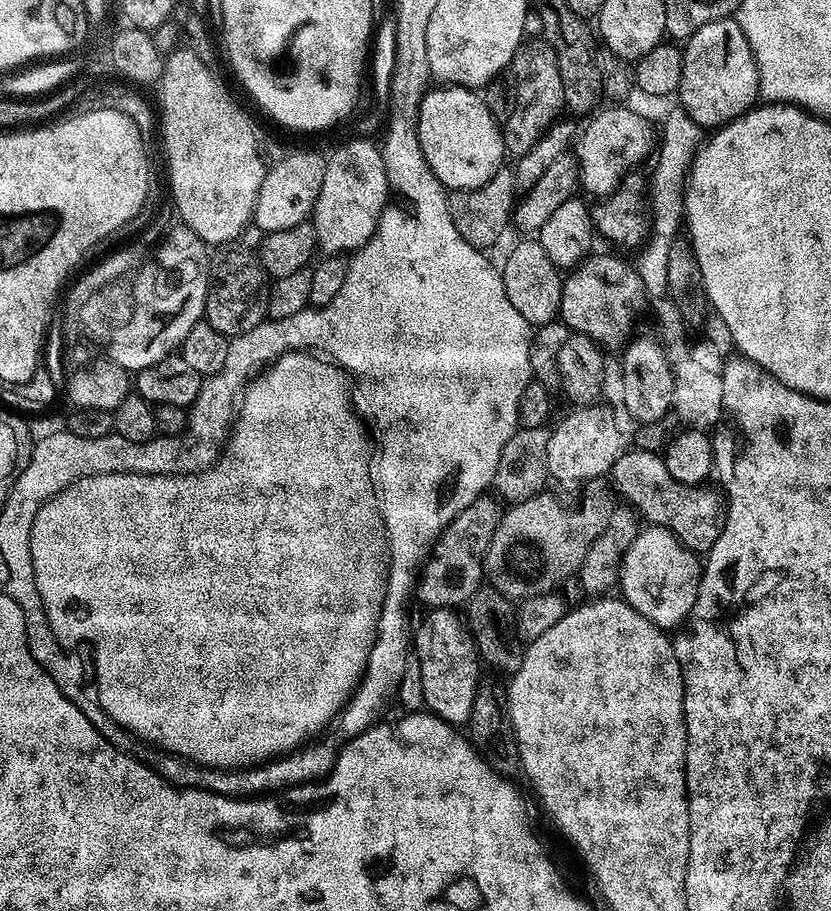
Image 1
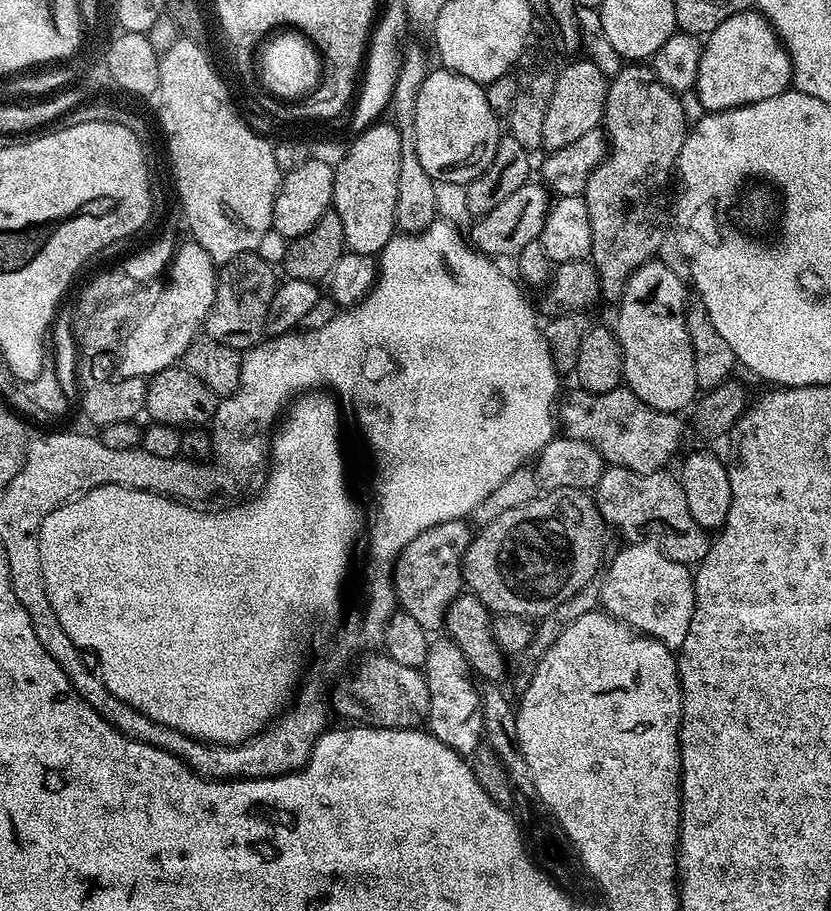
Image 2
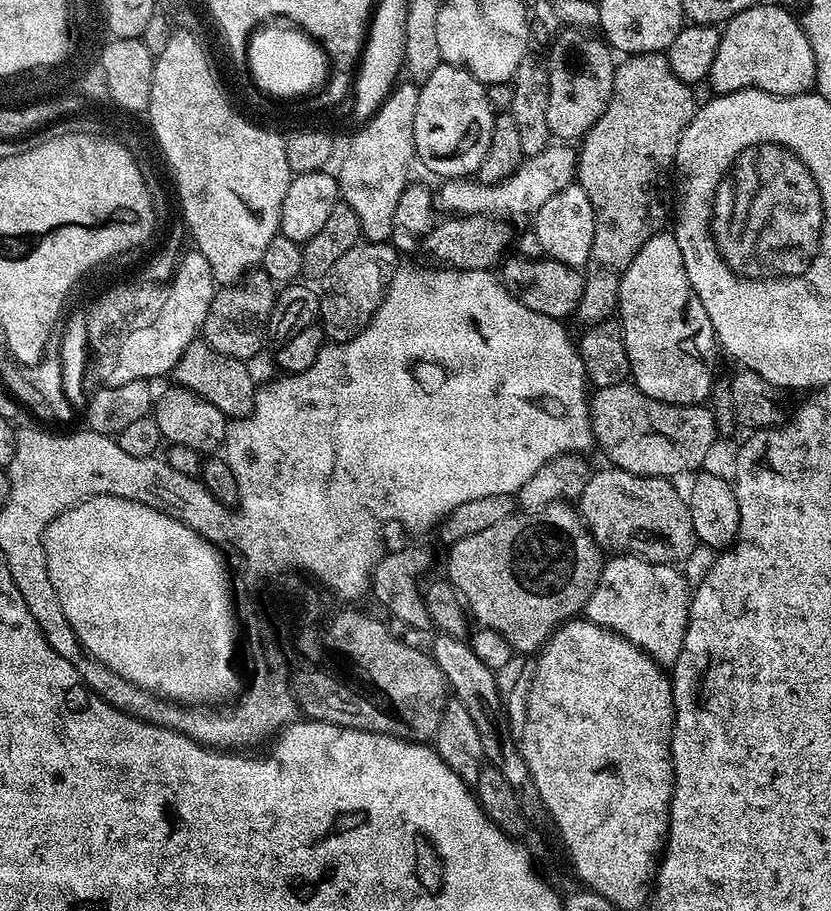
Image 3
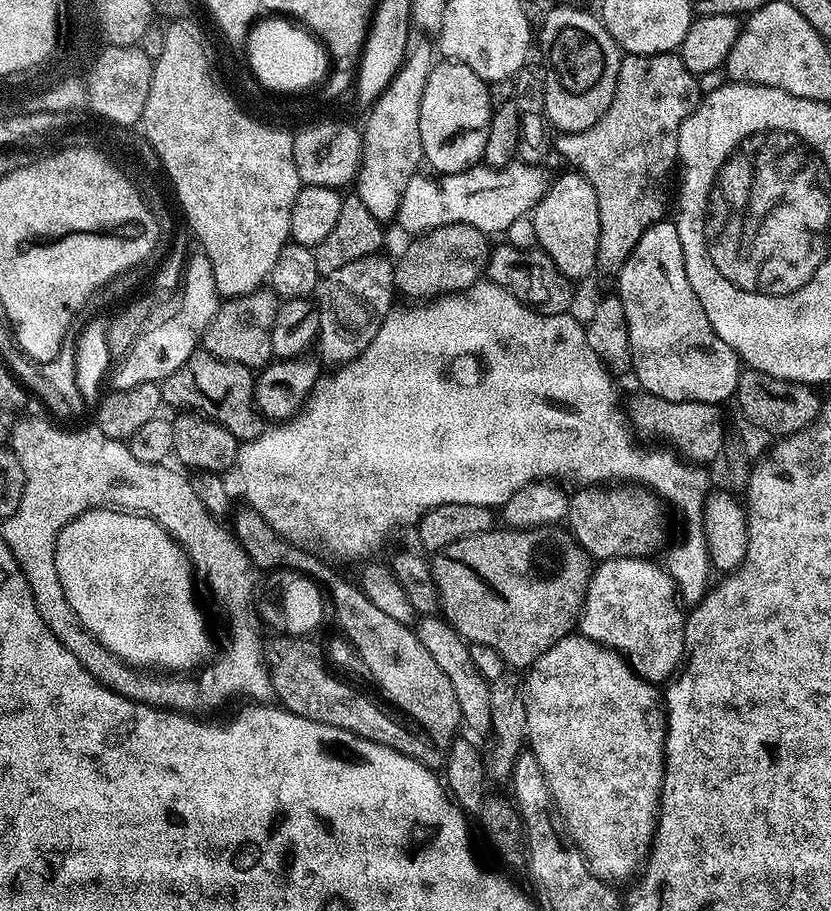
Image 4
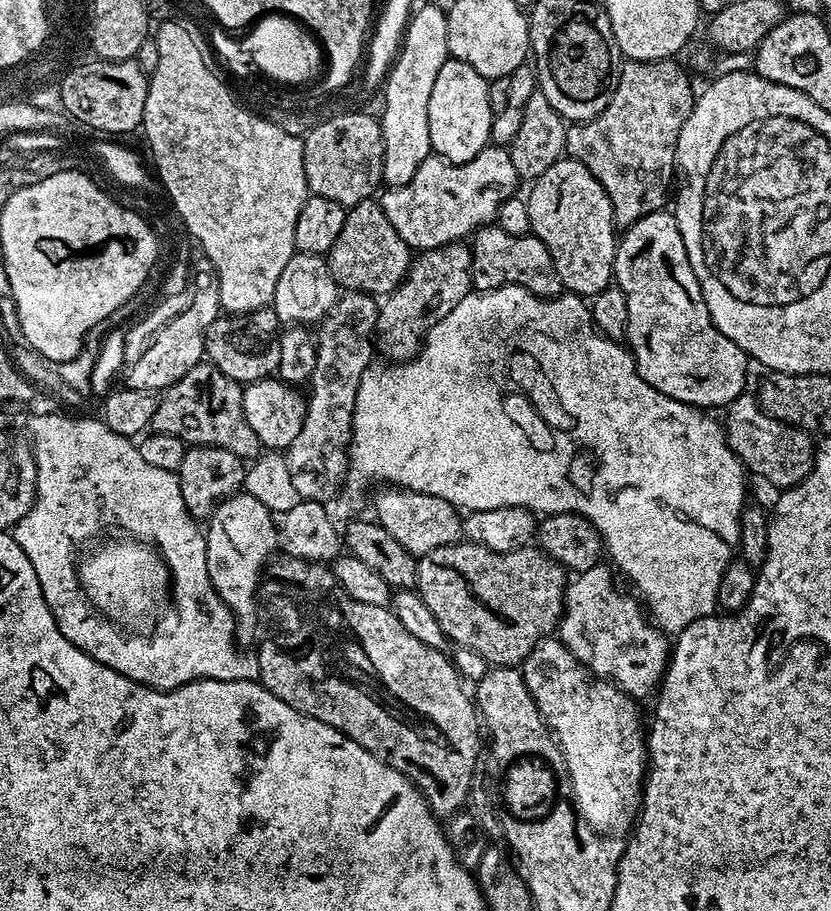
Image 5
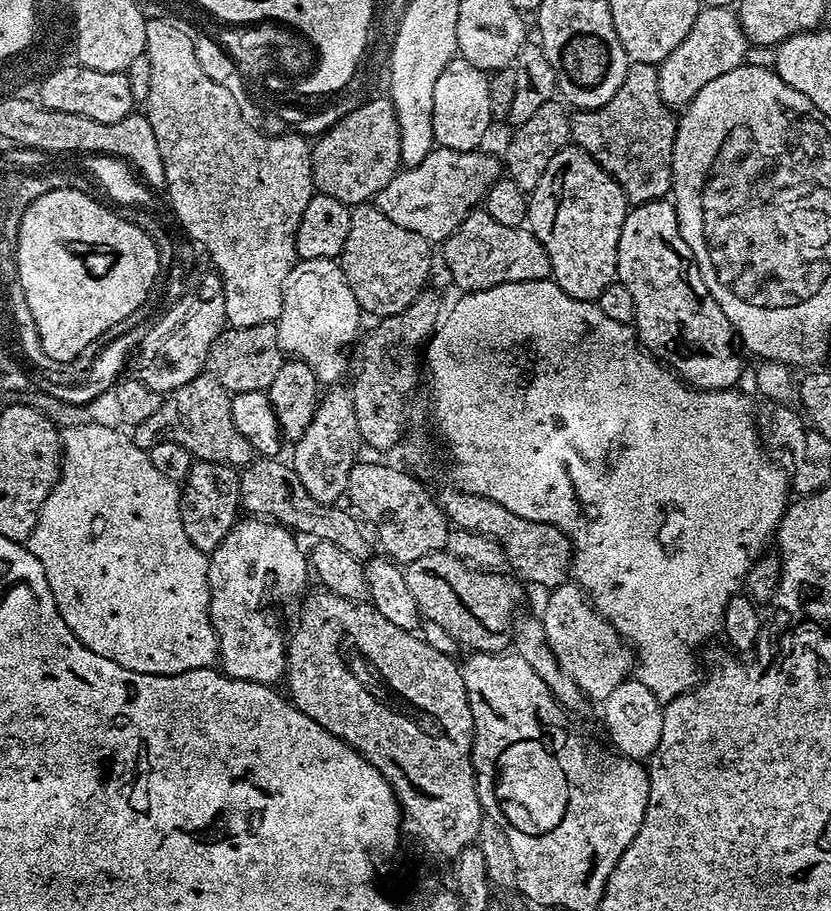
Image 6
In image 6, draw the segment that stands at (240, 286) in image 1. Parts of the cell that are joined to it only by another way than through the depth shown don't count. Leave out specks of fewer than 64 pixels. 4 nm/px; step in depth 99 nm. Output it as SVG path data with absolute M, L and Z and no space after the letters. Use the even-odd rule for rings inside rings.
M275 323L263 324L262 326L242 326L241 328L228 326L218 334L218 338L214 338L214 342L210 346L206 368L210 375L218 378L218 382L222 382L222 386L229 394L267 392L274 382L274 377L278 374L278 366L282 366L285 359L286 353L280 348Z

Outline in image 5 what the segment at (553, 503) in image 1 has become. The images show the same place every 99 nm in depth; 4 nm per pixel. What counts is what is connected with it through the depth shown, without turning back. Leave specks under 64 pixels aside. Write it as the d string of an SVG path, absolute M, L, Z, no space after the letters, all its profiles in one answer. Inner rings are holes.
M461 542L450 546L442 546L438 550L430 550L430 554L417 559L415 591L419 592L422 602L426 602L430 614L434 614L434 618L438 618L438 626L442 626L442 630L453 645L470 646L470 650L474 650L477 654L482 654L482 658L486 658L489 665L501 668L515 668L523 665L525 658L530 654L530 650L534 650L534 646L538 641L551 637L559 629L560 618L564 615L564 594L566 591L566 579L564 580L564 576L566 577L565 568L544 555L539 547L536 546L516 548L512 552L495 552L484 544Z

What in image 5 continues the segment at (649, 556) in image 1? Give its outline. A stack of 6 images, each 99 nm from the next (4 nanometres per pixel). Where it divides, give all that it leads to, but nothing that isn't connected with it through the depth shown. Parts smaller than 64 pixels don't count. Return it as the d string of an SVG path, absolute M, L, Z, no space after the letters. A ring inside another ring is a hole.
M598 562L567 585L558 639L593 676L615 684L633 698L651 697L668 671L670 640L646 615L641 601L631 591L623 592L615 579L613 569Z

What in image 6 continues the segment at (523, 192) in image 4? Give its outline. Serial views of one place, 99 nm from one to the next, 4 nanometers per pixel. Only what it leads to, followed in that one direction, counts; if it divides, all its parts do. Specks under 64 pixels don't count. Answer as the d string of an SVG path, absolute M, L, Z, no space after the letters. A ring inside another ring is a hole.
M439 146L433 147L432 152L426 154L426 158L422 158L422 162L418 162L416 168L404 168L397 172L394 178L390 178L390 182L386 182L384 189L374 197L374 203L382 210L382 214L386 214L386 218L390 218L390 222L402 226L402 230L422 234L422 238L430 242L443 242L450 234L454 234L454 230L458 230L458 226L467 218L468 213L483 201L492 183L501 179L501 157L491 156L484 151L459 152Z

